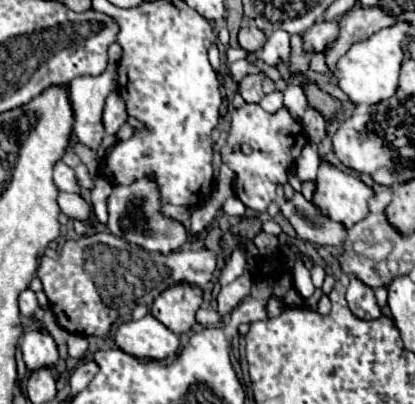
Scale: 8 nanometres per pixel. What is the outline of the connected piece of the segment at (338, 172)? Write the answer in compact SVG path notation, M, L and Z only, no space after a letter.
M322 161L316 177L316 191L312 201L334 221L340 221L350 229L362 221L368 211L368 201L374 197L374 189L368 187L356 175Z

